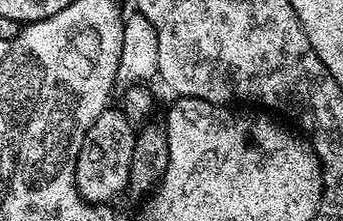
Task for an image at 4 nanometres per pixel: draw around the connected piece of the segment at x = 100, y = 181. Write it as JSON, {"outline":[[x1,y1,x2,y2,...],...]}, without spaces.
{"outline":[[120,107,105,108,103,114,95,118,91,130,87,130,85,144,77,159,76,184,86,201,107,204,112,196,128,189,136,141,135,124,128,120]]}

